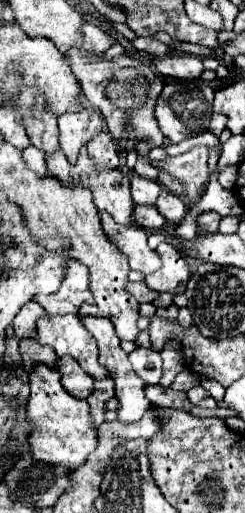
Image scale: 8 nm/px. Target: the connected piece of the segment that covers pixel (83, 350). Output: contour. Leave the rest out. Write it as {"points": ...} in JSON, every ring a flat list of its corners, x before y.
{"points":[[62,315,62,317,48,317,38,321,38,341,40,345,48,345,56,351,58,357,72,357,80,363,80,367,90,373,94,379,110,377,108,369,98,363,96,341,80,323,76,315]]}

